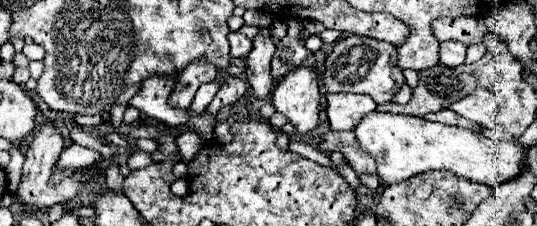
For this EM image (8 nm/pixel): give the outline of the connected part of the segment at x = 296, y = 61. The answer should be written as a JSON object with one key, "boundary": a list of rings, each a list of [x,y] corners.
{"boundary":[[[297,20],[289,22],[287,36],[277,42],[277,52],[275,52],[273,62],[271,62],[271,70],[273,70],[273,76],[277,80],[281,80],[281,76],[297,70],[311,54],[305,48],[305,42],[299,38],[301,30],[303,30],[301,22],[297,22]]]}

